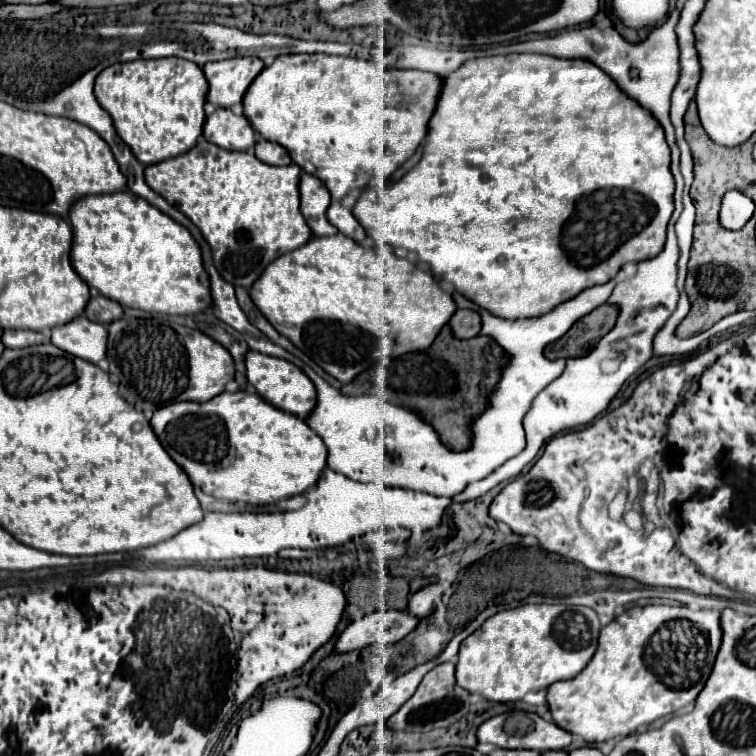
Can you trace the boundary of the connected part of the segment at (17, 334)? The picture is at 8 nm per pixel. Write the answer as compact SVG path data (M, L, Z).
M5 329L3 331L3 343L9 349L27 347L27 345L41 345L45 341L47 341L45 335L39 331L23 331L23 329Z

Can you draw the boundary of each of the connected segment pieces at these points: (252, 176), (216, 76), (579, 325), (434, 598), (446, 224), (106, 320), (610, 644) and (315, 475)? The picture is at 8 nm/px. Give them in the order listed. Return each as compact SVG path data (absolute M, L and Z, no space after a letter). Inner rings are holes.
M199 139L197 145L173 159L145 167L145 181L163 199L183 211L203 233L213 249L213 261L219 273L233 285L251 287L265 267L283 253L295 251L311 239L311 229L299 209L299 165L267 165L259 161L251 151L227 151L207 139Z
M257 57L227 59L217 63L207 63L203 67L205 79L209 83L207 99L217 107L233 107L241 103L247 87L263 71L265 63Z
M609 303L601 305L601 307L595 309L593 313L581 317L581 319L579 319L579 321L577 321L577 323L575 323L555 345L551 345L547 351L553 351L553 353L547 355L547 357L559 359L559 357L579 357L579 355L589 353L589 351L597 345L597 341L599 341L607 331L613 329L617 317L619 317L619 307L617 307L617 305L609 305Z
M429 585L425 589L419 589L415 595L409 597L409 605L405 611L417 619L425 619L435 611L435 605L441 599L441 595L443 595L441 585Z
M511 53L511 55L469 59L457 71L445 75L443 79L445 79L443 93L437 111L429 121L429 141L423 149L421 161L409 173L405 173L401 181L397 181L391 187L379 189L379 201L377 197L373 199L371 195L367 195L367 191L363 191L363 195L353 207L353 213L359 219L359 223L365 227L367 235L391 247L403 247L407 251L415 251L417 259L421 263L427 263L435 275L441 275L445 281L453 283L455 289L463 293L467 299L473 299L479 307L489 309L491 313L503 319L539 317L551 311L555 305L573 299L587 287L603 285L611 281L625 263L653 259L655 255L659 255L659 251L663 251L665 229L673 213L673 191L675 191L675 181L669 169L671 151L665 141L663 127L659 121L655 121L653 113L649 113L649 109L645 109L627 93L623 93L607 73L603 73L591 61L583 61L583 59L561 59L561 57L535 55L535 53ZM577 205L581 205L583 211L583 243L575 243L575 239L565 237L565 225L573 217Z
M97 295L87 303L85 315L91 317L91 321L99 321L101 325L109 325L111 321L117 321L119 317L123 317L123 307L117 301Z
M683 605L629 607L601 629L599 649L595 651L595 657L589 661L587 669L583 669L579 677L559 681L547 689L547 703L553 721L561 729L581 735L589 743L625 737L637 727L649 725L655 719L695 701L711 675L717 651L721 647L721 637L723 629L717 611L693 611Z
M225 391L207 403L167 405L153 413L151 427L165 451L189 475L191 483L203 493L213 495L221 501L271 505L305 493L317 483L323 469L327 467L327 445L321 441L321 437L303 419L283 413L281 409L265 403L257 393Z

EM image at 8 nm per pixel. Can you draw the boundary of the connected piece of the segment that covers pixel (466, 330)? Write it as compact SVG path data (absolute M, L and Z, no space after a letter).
M457 309L449 323L453 327L455 337L459 339L471 339L481 331L481 317L471 309Z

